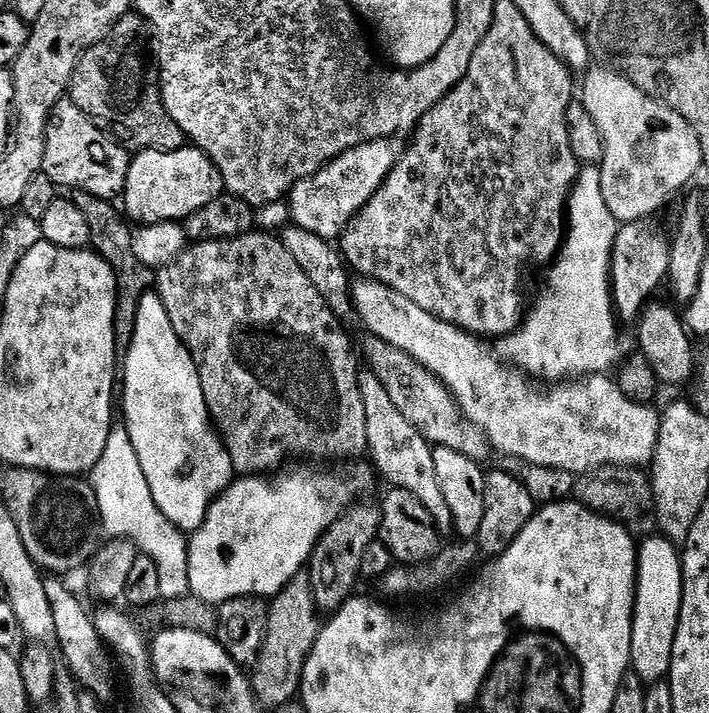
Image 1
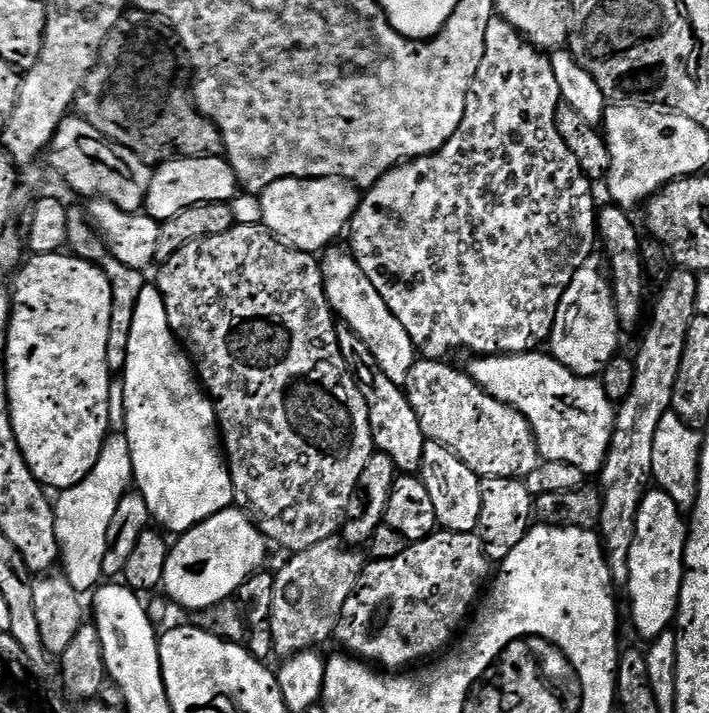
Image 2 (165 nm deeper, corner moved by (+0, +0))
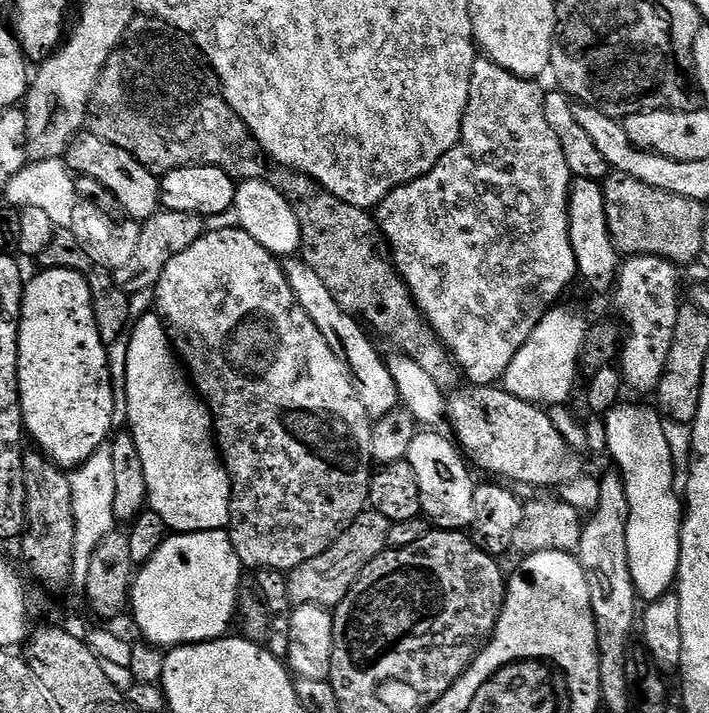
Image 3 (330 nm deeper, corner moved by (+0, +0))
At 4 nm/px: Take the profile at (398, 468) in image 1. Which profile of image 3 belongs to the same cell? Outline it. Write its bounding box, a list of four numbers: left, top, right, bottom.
[283,258,401,421]

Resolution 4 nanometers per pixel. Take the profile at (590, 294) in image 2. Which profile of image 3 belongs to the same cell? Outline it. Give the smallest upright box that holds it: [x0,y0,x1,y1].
[502,306,589,406]

